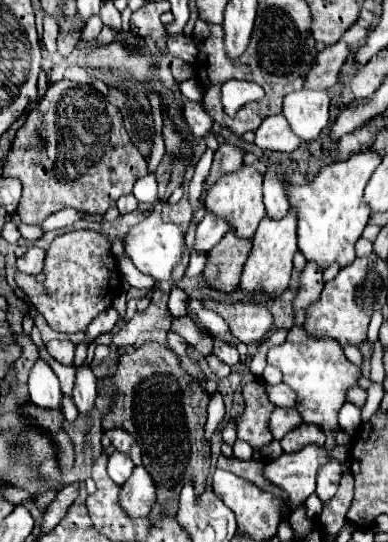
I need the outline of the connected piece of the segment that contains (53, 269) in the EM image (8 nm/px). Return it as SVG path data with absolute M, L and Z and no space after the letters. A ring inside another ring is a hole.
M74 230L56 236L46 252L44 282L36 276L16 272L16 284L26 292L34 308L46 318L49 326L61 333L84 331L86 326L120 294L122 278L118 260L112 254L110 238L94 230Z

